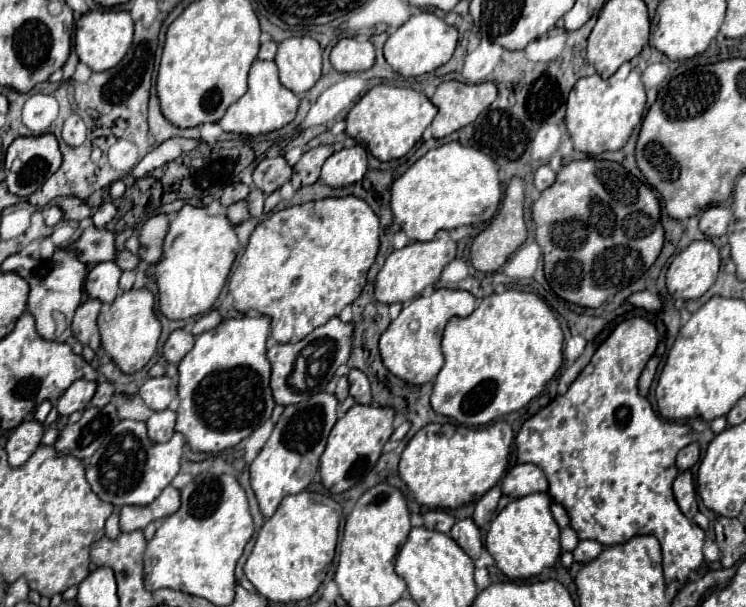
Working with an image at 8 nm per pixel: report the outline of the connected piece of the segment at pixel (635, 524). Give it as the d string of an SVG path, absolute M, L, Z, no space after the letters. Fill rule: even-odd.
M634 317L634 319L622 321L622 323L612 331L612 335L596 349L596 353L592 355L592 361L582 369L582 373L576 377L576 381L570 385L570 389L568 389L564 395L558 395L558 397L556 397L554 401L550 401L544 409L540 409L536 415L532 415L530 419L526 419L526 421L522 423L522 427L520 427L518 435L516 435L516 447L518 447L518 463L534 463L534 465L538 465L538 467L544 471L544 475L546 475L546 479L548 479L548 483L550 483L548 493L568 511L568 515L570 515L570 527L578 533L580 539L594 539L594 541L598 541L598 543L602 543L602 545L616 545L616 543L624 543L624 541L628 541L630 537L640 535L640 533L642 533L642 535L654 535L654 537L660 541L660 545L662 545L664 578L666 583L670 583L670 581L674 581L674 579L686 581L688 575L690 575L690 571L700 567L700 563L702 563L702 559L704 559L704 555L702 555L704 529L698 527L692 519L688 519L688 517L680 511L680 507L678 507L678 503L676 503L676 499L674 499L674 493L672 493L672 481L676 479L676 473L678 473L678 469L676 469L676 453L678 453L682 447L686 447L688 443L692 443L692 429L690 429L686 423L666 421L666 419L658 417L658 415L654 413L650 401L648 401L646 397L640 397L640 395L638 395L638 377L640 377L644 365L648 363L648 359L654 355L656 345L658 345L658 331L656 331L656 327L654 327L650 321L646 321L646 319L642 319L642 317Z

